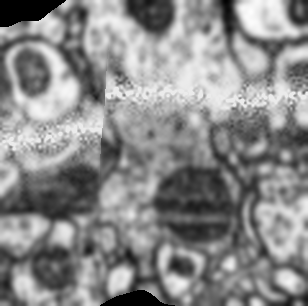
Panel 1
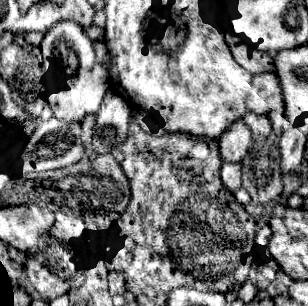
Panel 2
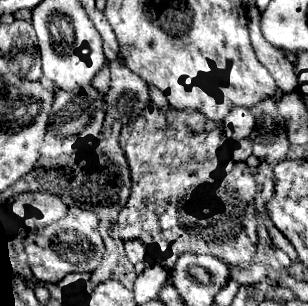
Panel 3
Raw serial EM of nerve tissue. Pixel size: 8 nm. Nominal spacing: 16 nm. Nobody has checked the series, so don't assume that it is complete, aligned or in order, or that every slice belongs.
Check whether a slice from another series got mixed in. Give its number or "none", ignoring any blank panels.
none

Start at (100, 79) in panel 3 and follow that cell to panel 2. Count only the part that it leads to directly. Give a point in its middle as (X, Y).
(89, 121)

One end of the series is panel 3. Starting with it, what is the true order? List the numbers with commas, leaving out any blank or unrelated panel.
3, 1, 2

